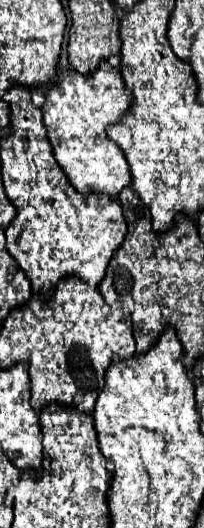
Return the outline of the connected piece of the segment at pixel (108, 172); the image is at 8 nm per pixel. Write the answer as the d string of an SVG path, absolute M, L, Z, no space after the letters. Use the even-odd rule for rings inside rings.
M109 61L97 65L97 69L89 75L69 69L53 87L45 91L41 111L47 137L53 147L53 157L79 193L101 191L117 199L117 193L131 183L131 173L123 151L105 133L105 127L117 123L131 107L131 95L125 91L127 87L119 69Z

